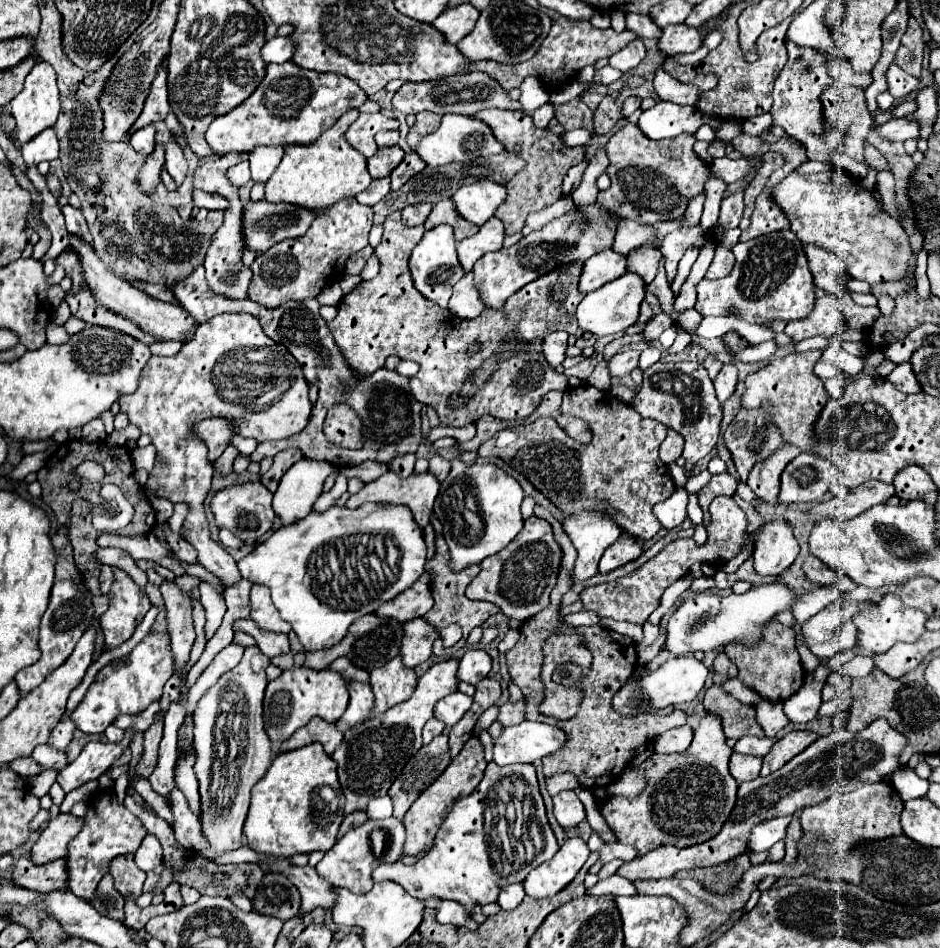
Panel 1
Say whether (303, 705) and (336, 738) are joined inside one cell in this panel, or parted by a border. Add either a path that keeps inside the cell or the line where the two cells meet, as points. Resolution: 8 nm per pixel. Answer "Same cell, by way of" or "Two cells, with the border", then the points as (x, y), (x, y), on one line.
Two cells, with the border (277, 745), (290, 739), (300, 727), (305, 727), (314, 717), (322, 718), (328, 723), (335, 723)

